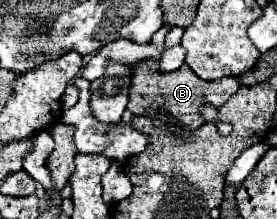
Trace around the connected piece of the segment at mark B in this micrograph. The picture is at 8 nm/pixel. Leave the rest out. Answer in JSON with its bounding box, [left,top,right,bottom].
[127,59,239,131]

